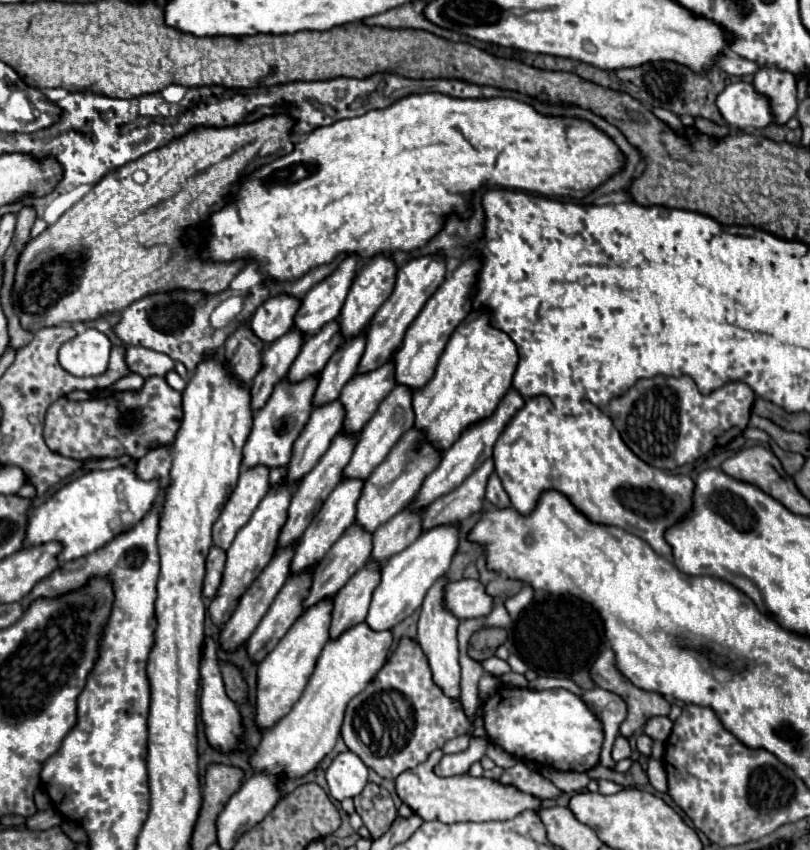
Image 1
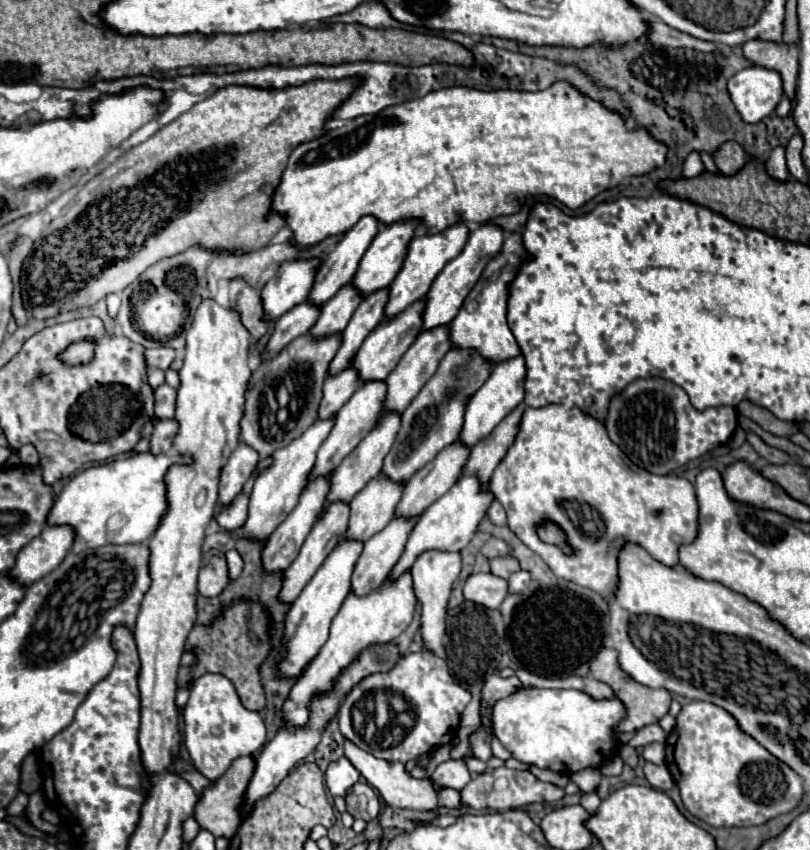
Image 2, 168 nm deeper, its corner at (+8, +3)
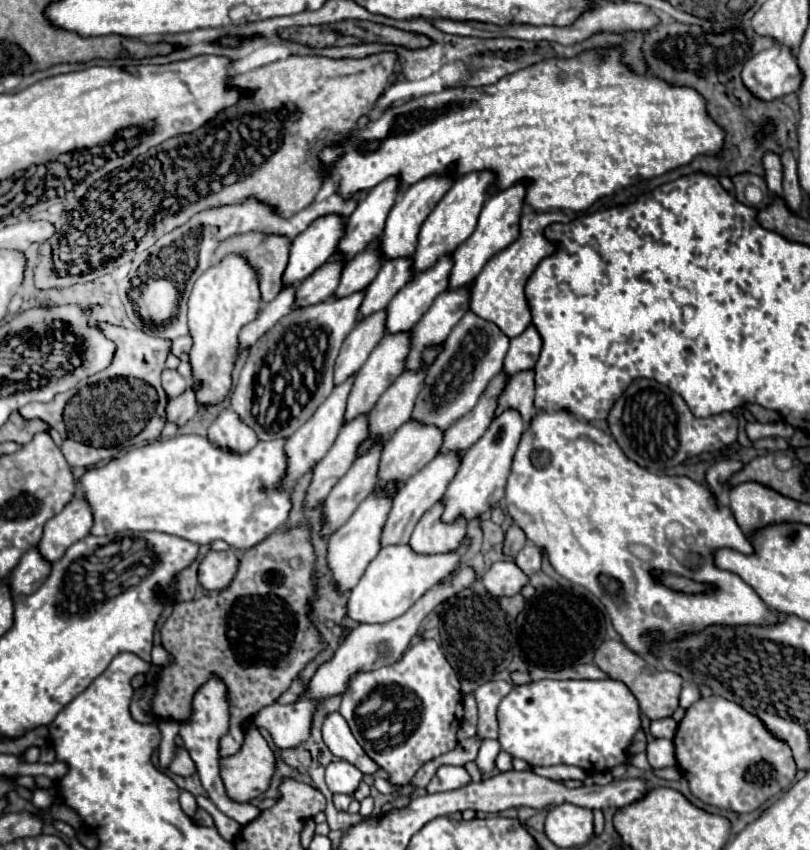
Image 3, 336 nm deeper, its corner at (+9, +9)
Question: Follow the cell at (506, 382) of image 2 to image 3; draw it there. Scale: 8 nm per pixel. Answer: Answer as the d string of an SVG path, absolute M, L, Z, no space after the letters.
M529 325L519 337L511 339L509 351L505 355L503 361L503 369L505 375L509 375L509 379L521 371L529 371L535 367L537 357L541 351L541 337L537 333L537 329L533 325Z

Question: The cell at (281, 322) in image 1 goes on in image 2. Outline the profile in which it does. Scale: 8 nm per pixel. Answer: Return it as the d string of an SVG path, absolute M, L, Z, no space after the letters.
M294 259L280 265L276 275L262 289L262 305L266 305L266 321L278 319L286 309L306 301L314 285L320 259Z

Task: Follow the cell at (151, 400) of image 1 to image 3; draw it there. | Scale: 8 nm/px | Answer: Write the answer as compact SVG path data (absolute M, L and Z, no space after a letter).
M163 371L163 387L165 393L169 395L169 399L175 399L177 395L181 395L187 389L187 381L177 373L177 371Z

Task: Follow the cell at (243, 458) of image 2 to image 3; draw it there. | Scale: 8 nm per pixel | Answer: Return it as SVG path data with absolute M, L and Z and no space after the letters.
M223 409L219 417L211 423L209 439L213 439L217 447L225 447L225 451L237 451L237 453L251 451L259 441L255 431L247 427L231 409Z

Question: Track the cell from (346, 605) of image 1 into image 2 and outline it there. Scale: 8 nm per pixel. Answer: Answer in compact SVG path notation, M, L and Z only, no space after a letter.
M418 515L394 517L382 531L372 535L364 543L362 557L354 567L354 577L352 577L354 593L370 593L374 585L380 585L388 577L388 573L404 553L406 541L418 519L420 519Z

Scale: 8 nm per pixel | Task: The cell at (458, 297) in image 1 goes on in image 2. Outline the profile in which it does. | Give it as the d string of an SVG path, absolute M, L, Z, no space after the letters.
M482 223L478 229L474 229L470 233L464 251L456 259L446 263L446 267L434 279L434 283L432 283L432 287L426 295L426 313L422 317L424 319L422 329L432 329L432 327L438 327L438 325L450 323L456 317L456 313L462 307L466 295L470 293L470 289L476 285L478 277L482 275L482 269L488 265L490 259L494 259L500 253L502 243L504 243L504 231L502 231L502 227L498 227L494 223Z

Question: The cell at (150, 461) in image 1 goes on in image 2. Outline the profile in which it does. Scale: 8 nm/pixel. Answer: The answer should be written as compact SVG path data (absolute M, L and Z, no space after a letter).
M158 419L154 425L154 433L150 437L150 453L166 453L172 449L174 437L178 433L178 421L176 419Z

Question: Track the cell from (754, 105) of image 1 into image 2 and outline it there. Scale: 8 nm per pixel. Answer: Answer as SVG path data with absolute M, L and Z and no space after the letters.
M752 65L730 79L730 97L746 123L758 123L768 117L784 95L778 71Z

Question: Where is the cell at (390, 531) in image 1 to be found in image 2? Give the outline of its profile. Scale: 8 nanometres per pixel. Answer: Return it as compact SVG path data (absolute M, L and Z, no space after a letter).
M454 441L442 449L430 463L410 477L406 493L398 503L398 513L418 513L418 509L428 509L442 493L446 493L462 475L464 465L468 463L470 447L462 441Z

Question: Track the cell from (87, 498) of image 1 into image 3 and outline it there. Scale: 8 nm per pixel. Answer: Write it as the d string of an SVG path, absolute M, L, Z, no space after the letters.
M181 435L137 447L117 459L111 459L102 467L91 467L77 483L81 497L93 511L91 533L117 535L121 531L161 531L183 537L197 545L223 539L233 549L249 549L287 521L291 507L289 491L277 489L279 479L287 469L283 445L285 439L259 441L247 455L235 455L215 449L207 437Z

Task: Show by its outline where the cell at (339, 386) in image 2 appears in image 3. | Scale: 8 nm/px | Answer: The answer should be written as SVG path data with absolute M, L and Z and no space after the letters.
M385 311L373 313L371 317L359 321L343 341L343 347L335 361L335 377L333 377L335 385L349 379L349 375L355 375L383 337L385 337Z

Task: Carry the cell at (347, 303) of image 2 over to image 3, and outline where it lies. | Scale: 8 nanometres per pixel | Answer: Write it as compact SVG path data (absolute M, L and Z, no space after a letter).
M373 241L363 253L355 255L343 267L341 281L339 281L339 287L335 291L335 297L341 299L345 295L353 295L357 291L363 291L375 279L379 267L381 267L379 263L381 263L381 257L379 257L379 251L377 251L377 241Z

